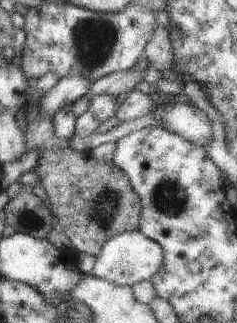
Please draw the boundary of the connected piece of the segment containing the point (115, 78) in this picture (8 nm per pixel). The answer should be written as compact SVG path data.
M116 71L116 73L110 73L98 81L90 83L90 89L82 95L81 98L96 99L96 95L112 95L117 97L120 93L128 93L134 90L134 87L144 81L145 71Z

